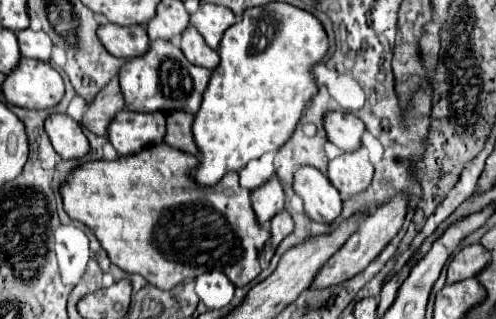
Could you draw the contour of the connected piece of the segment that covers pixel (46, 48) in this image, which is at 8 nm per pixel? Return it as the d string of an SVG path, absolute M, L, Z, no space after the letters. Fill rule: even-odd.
M31 28L19 30L17 32L17 42L19 42L19 52L25 58L37 58L37 60L49 62L53 42L43 30L41 32L33 32Z

